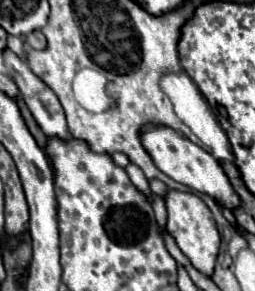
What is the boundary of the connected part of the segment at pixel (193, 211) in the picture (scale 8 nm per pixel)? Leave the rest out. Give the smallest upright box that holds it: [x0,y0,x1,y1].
[164,189,220,275]

